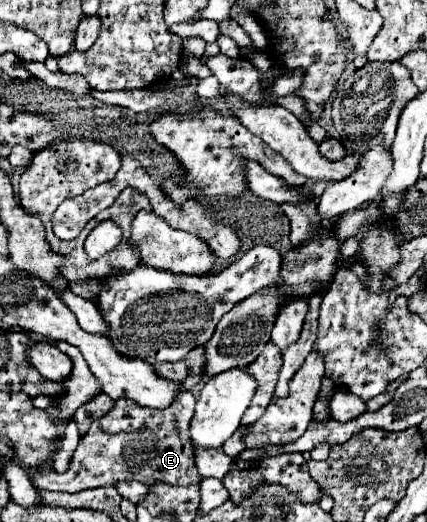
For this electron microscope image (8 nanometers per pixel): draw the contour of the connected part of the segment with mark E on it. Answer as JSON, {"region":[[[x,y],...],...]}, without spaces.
{"region":[[[182,391],[178,399],[168,407],[168,409],[150,409],[150,407],[138,407],[130,399],[118,399],[114,409],[104,415],[102,419],[94,421],[90,431],[80,439],[74,459],[70,463],[70,469],[66,473],[56,473],[56,471],[40,471],[30,477],[32,485],[38,489],[48,489],[48,491],[66,491],[66,493],[80,493],[84,489],[94,489],[94,487],[106,487],[114,485],[122,479],[130,481],[140,481],[150,487],[150,483],[168,483],[168,485],[190,485],[190,483],[200,483],[202,477],[198,475],[198,469],[194,465],[194,455],[192,455],[192,443],[188,439],[188,427],[190,419],[194,415],[194,395],[190,391]]]}

